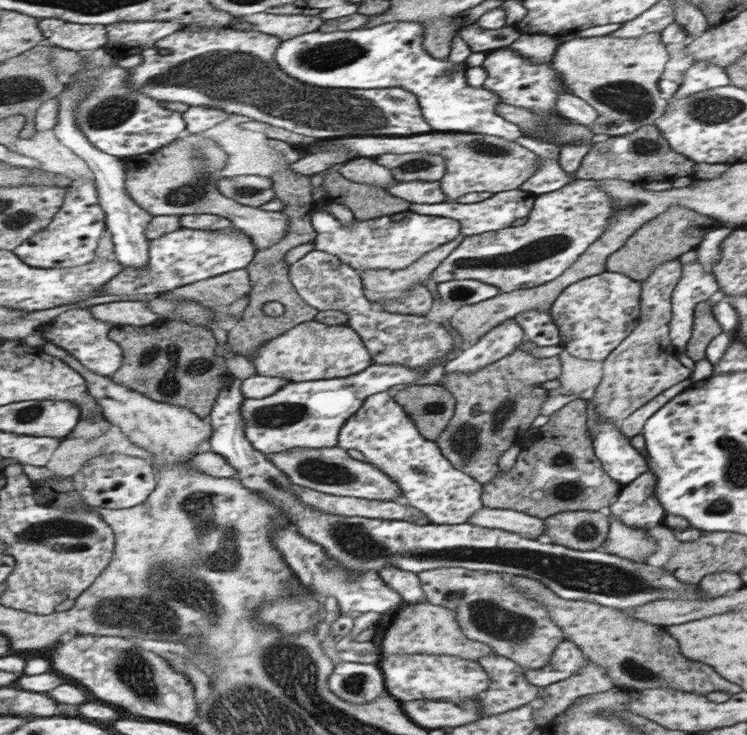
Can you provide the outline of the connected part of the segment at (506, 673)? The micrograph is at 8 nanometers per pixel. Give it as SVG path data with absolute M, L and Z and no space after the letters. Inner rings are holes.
M498 653L479 658L478 663L490 676L486 693L477 697L484 718L533 704L541 688L530 684L524 676L524 668Z

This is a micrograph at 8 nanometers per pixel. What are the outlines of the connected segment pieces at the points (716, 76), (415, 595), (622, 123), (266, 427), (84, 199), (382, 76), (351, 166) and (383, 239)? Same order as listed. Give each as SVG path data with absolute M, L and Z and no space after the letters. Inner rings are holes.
M707 61L694 62L684 74L682 74L682 83L675 92L677 98L692 95L696 91L704 91L723 87L730 84L729 74L722 66L708 64Z
M396 566L382 568L376 573L382 580L394 589L402 600L407 604L418 604L426 602L424 587L421 585L421 579L414 572L398 570Z
M661 32L644 34L636 39L570 38L558 46L558 54L551 63L562 73L569 92L598 111L598 118L591 125L594 134L622 136L656 124L671 101L662 94L662 88L658 90L662 78L666 78L666 66L670 66L670 46L662 42Z
M450 328L451 336L457 338L457 346L450 350L444 358L424 364L422 368L408 368L402 364L371 364L361 373L350 374L345 378L328 378L321 381L302 381L284 385L276 394L269 398L250 398L243 403L244 418L246 418L246 432L249 439L258 450L272 455L286 449L322 448L337 445L344 422L348 421L366 400L391 388L399 388L410 384L423 382L426 370L442 367L450 358L468 348L468 344L461 342L460 334Z
M82 178L83 184L71 186L66 204L48 228L22 243L16 254L32 267L73 268L90 265L98 258L102 238L108 233L107 212L101 204L97 182Z
M390 22L390 24L382 24L382 26L376 26L376 28L366 28L366 30L346 30L346 32L326 32L322 34L320 30L306 34L298 34L290 40L280 40L278 44L278 52L276 52L277 62L279 63L279 68L282 71L286 71L286 74L292 75L292 77L302 81L302 83L310 84L312 86L324 87L324 88L351 88L351 89L362 89L362 88L406 88L406 90L414 90L414 94L418 94L418 98L422 98L422 110L426 110L426 122L430 122L430 126L434 126L434 130L438 132L446 133L476 133L485 134L490 136L496 136L508 141L514 141L519 136L522 136L522 129L516 124L508 122L501 115L497 114L498 103L502 102L494 92L486 90L483 86L472 87L466 82L466 70L465 66L466 58L473 53L470 46L461 38L460 34L456 34L452 39L452 46L450 48L450 54L448 54L448 59L446 61L436 60L432 58L424 48L422 48L422 42L424 42L424 28L422 24L416 24L416 22Z
M356 158L354 162L346 162L340 168L340 174L344 178L350 178L352 182L364 182L364 184L380 184L380 187L386 188L384 184L392 182L392 174L388 168L368 160L368 158Z
M316 210L311 214L311 225L317 232L313 240L315 250L338 256L342 264L358 273L370 270L405 270L426 253L430 253L430 250L438 249L438 246L461 234L461 223L457 219L423 215L410 210L373 219L355 219L350 225L342 223L329 212Z

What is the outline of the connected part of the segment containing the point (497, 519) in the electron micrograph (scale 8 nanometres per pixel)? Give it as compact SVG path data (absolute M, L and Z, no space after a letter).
M484 504L483 508L470 517L467 523L482 526L482 528L510 531L530 539L545 540L544 519L530 516L522 511L493 509Z

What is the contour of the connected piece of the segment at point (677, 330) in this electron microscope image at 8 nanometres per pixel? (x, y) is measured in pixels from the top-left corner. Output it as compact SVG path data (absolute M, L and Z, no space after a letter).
M686 264L681 282L672 294L672 322L670 338L676 350L686 352L692 341L696 309L699 304L720 295L720 287L714 276L701 264Z

